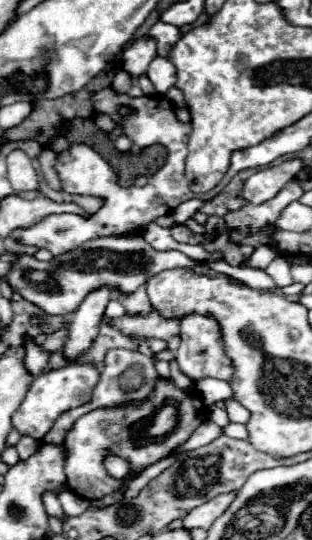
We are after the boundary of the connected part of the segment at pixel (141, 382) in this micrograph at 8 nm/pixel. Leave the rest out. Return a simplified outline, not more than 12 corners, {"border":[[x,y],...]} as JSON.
{"border":[[108,350],[92,400],[64,412],[46,442],[60,444],[82,414],[136,402],[156,380],[154,360]]}

